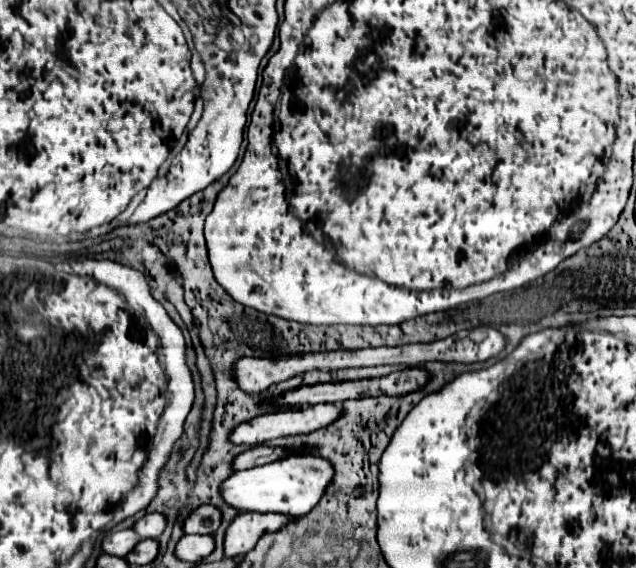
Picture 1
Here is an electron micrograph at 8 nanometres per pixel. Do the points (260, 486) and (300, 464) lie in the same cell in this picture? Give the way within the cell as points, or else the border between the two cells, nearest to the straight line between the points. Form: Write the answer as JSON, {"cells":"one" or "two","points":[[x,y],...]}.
{"cells":"one","points":[[272,482]]}

